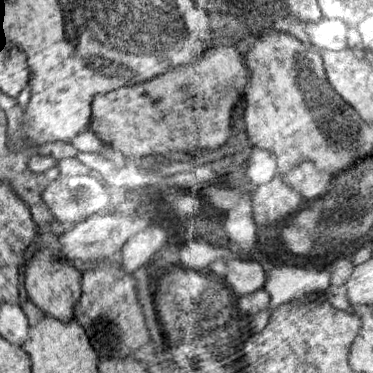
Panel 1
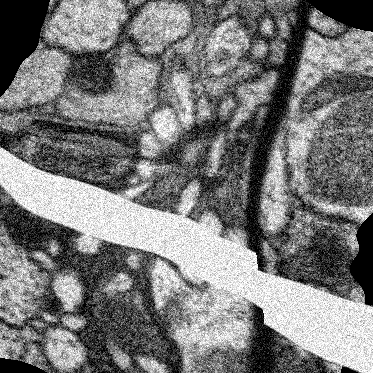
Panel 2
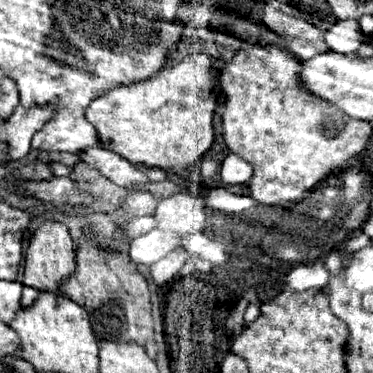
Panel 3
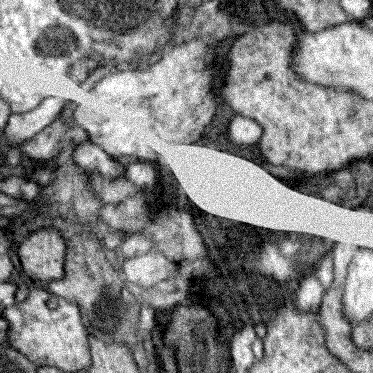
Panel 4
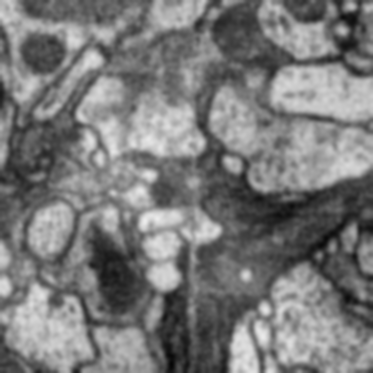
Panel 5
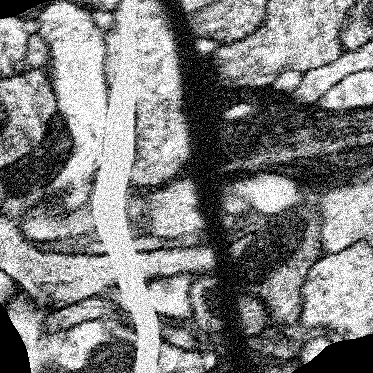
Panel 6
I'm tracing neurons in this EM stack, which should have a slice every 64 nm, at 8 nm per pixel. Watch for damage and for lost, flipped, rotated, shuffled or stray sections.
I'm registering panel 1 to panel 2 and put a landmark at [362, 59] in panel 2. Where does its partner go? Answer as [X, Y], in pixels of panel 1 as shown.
[44, 39]

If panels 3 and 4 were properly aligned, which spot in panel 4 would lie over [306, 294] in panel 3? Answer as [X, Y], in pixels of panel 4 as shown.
[303, 326]

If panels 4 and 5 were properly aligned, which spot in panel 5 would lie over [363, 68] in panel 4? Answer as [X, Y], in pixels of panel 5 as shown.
[346, 93]

